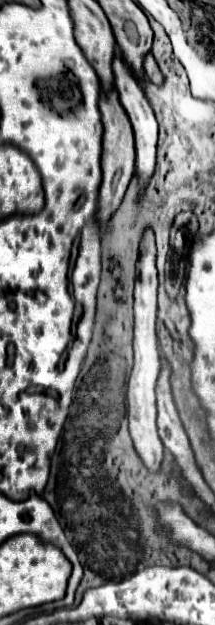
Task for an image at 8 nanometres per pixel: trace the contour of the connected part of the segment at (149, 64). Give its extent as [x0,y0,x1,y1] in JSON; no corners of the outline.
[145,53,165,85]

